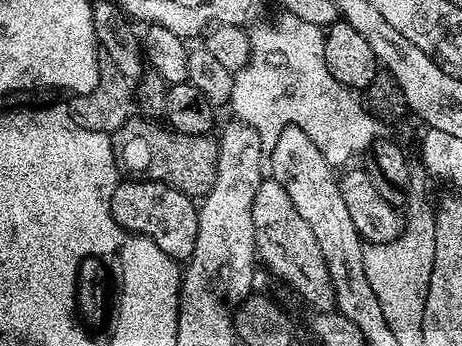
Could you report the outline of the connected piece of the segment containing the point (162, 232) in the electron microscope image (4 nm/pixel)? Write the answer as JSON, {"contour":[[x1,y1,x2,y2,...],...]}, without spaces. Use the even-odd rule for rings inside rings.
{"contour":[[147,179,119,180,110,200,112,215,127,230,150,237,160,247,178,259,188,259,196,247,198,205,186,194,162,181]]}

